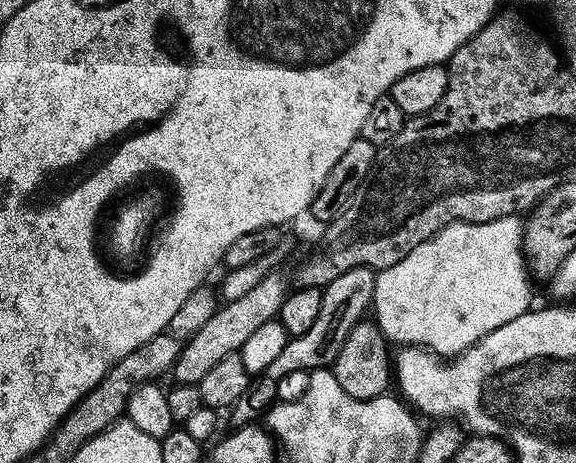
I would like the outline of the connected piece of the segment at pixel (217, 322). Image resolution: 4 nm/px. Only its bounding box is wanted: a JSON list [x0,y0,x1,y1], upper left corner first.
[171,271,287,384]

